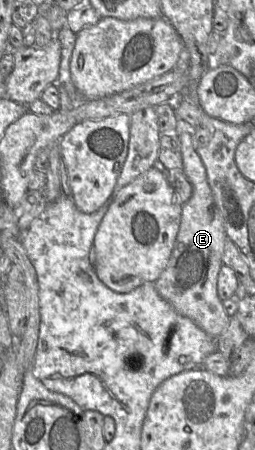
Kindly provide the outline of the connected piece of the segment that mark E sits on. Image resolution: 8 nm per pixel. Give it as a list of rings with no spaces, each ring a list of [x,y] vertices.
[[[177,118],[175,132],[181,144],[182,170],[192,186],[192,195],[182,204],[180,227],[170,259],[154,286],[158,294],[179,314],[191,319],[206,334],[217,339],[230,320],[217,294],[218,274],[223,265],[227,237],[208,184],[205,166],[194,148],[194,129],[184,120]]]

